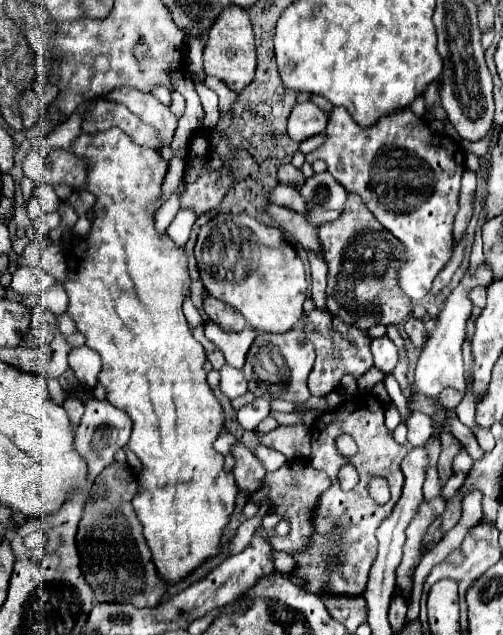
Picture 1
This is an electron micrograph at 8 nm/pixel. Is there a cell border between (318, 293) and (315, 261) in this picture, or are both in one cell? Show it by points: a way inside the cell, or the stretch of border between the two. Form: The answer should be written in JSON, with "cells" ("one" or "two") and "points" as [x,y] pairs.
{"cells":"one","points":[[322,285]]}

